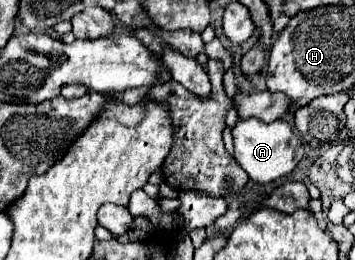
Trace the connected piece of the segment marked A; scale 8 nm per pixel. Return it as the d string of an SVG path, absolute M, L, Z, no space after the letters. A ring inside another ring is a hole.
M238 119L234 129L234 159L248 173L254 183L272 183L294 171L298 161L304 157L304 141L294 133L294 127L288 121L264 123L260 119Z

